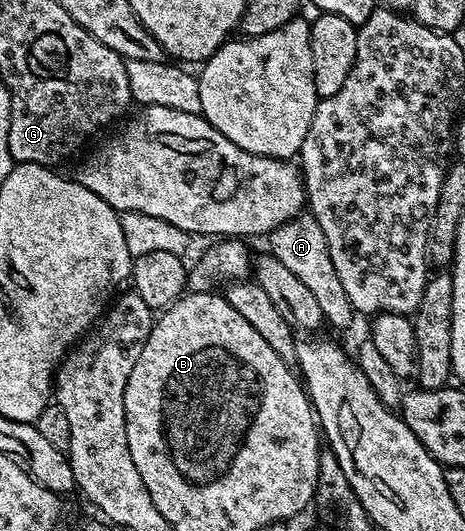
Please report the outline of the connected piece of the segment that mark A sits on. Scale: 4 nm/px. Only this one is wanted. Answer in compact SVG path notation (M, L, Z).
M309 213L296 215L294 219L285 221L285 225L271 232L269 242L270 254L275 255L277 261L282 261L290 271L297 273L297 277L301 277L301 282L315 294L316 300L321 304L324 320L335 327L349 326L351 318L356 318L357 312L352 309L345 288L337 278L337 269L333 269L333 257L329 257L325 233L321 233L321 225L317 225L315 218Z

